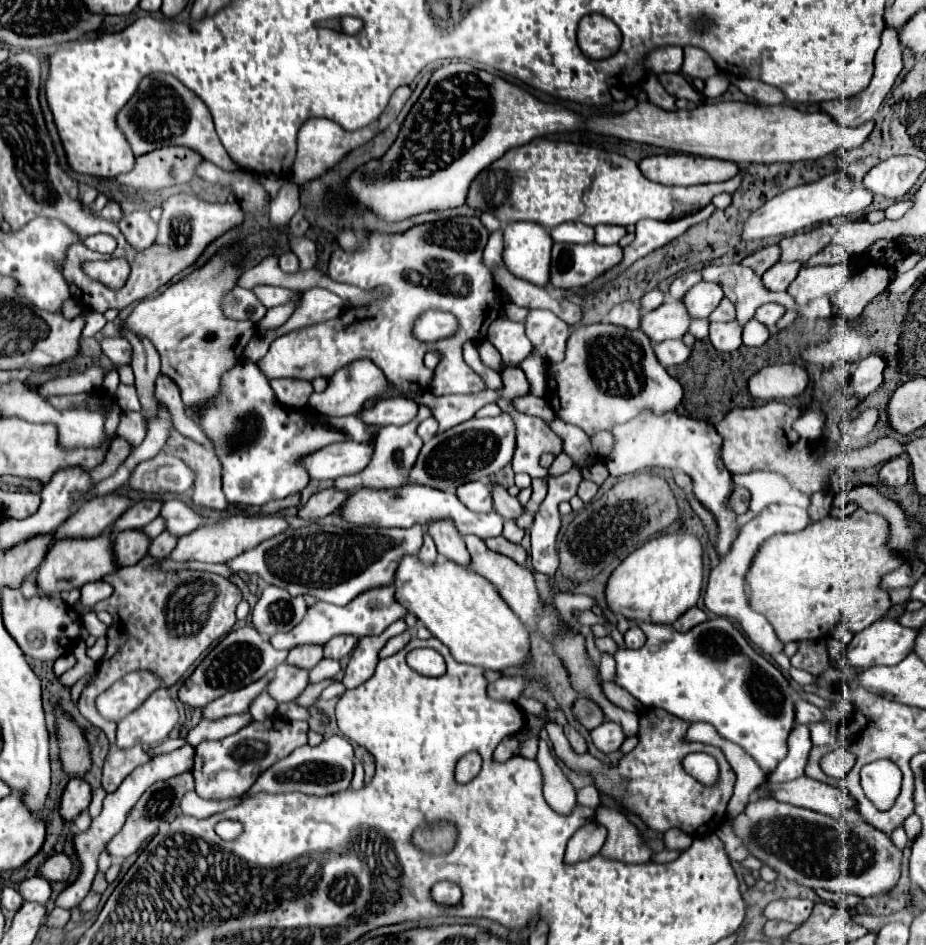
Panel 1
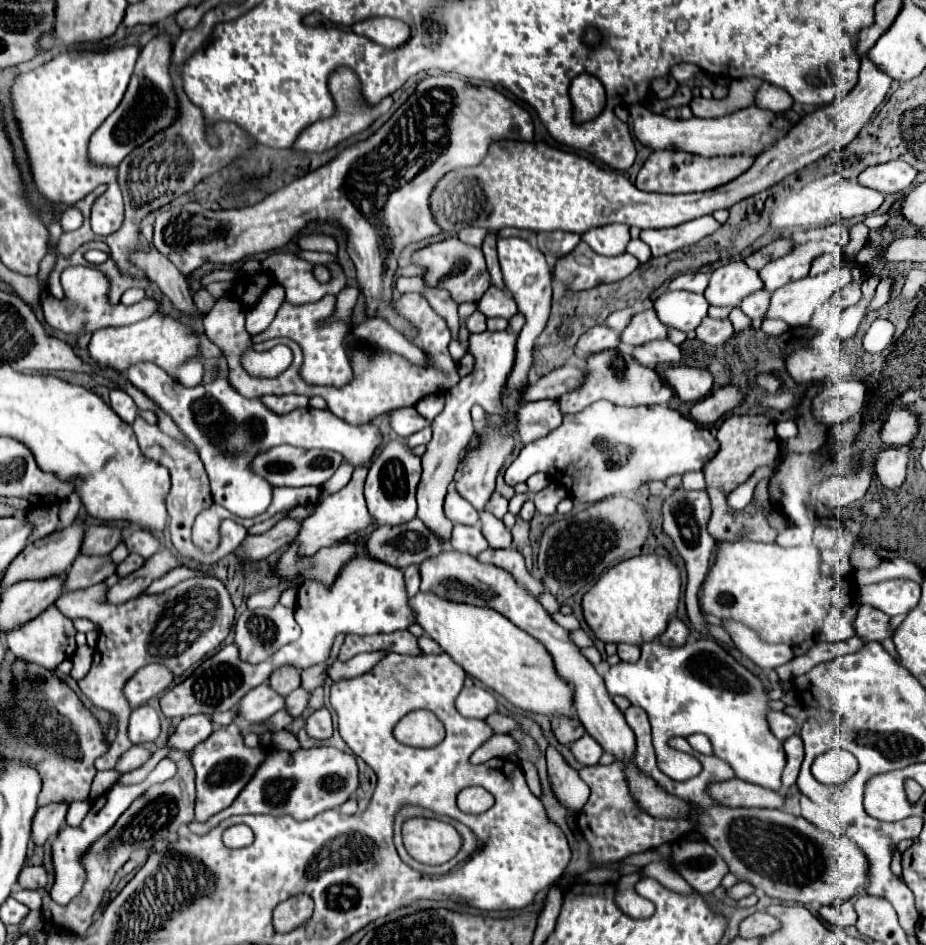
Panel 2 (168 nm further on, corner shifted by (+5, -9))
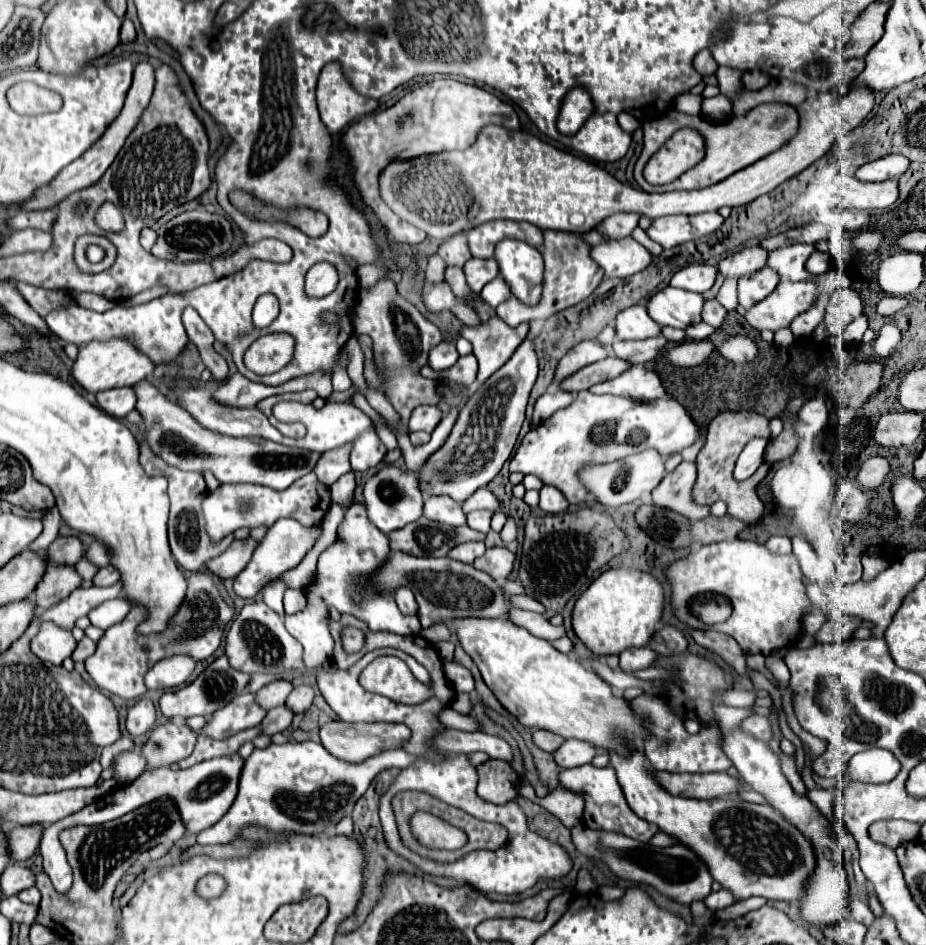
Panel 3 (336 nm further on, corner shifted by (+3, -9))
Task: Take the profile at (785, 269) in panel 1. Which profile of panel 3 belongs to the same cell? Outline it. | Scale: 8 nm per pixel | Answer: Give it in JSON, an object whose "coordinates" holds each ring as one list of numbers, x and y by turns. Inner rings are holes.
{"coordinates":[[793,243,787,247,779,247,777,251,769,253,767,265,775,269,781,279,789,279,789,281,811,279,811,275,805,271,805,261,813,251,823,251,823,243,817,245]]}

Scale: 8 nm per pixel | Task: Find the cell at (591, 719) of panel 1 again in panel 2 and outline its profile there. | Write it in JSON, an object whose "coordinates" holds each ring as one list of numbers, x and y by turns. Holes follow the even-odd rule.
{"coordinates":[[557,715,551,719,551,725,559,743,565,743,565,745,571,745,575,743,575,739,585,735,585,727,579,723,579,719,573,719,573,717]]}

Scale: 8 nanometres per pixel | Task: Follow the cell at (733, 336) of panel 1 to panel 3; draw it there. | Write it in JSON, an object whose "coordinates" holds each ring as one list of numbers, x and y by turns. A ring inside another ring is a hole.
{"coordinates":[[717,299,705,301,703,313,701,313,701,319,703,319,705,323,709,323,709,325,713,325,713,327,719,327,719,325,723,323,725,315,727,315,727,311,723,309,723,305,721,305]]}

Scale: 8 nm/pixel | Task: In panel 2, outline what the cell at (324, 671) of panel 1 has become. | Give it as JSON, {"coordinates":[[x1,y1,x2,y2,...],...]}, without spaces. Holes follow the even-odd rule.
{"coordinates":[[303,687,295,689,295,691,293,691,291,695,287,695,287,699,285,699,287,711,289,711,293,717,299,717,299,715,303,713,303,709,307,707,307,703,309,703,309,697,311,697,311,693,303,691]]}

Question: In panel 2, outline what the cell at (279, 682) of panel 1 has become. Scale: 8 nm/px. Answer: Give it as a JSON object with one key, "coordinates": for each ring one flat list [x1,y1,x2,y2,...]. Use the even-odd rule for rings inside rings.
{"coordinates":[[263,683,251,689,239,703,239,717,247,719,249,723,261,723,269,719,275,711,285,707,285,697,277,691,271,691,271,685]]}

